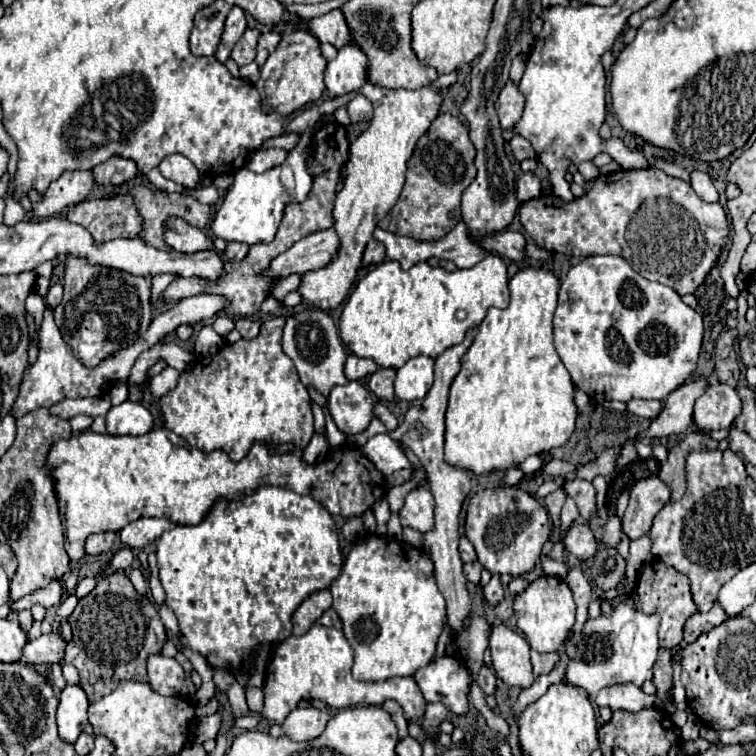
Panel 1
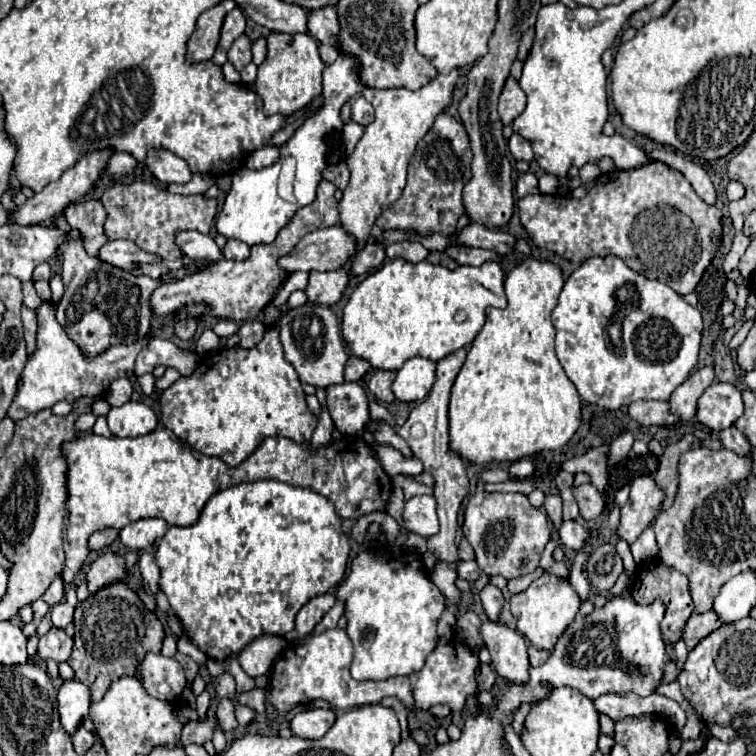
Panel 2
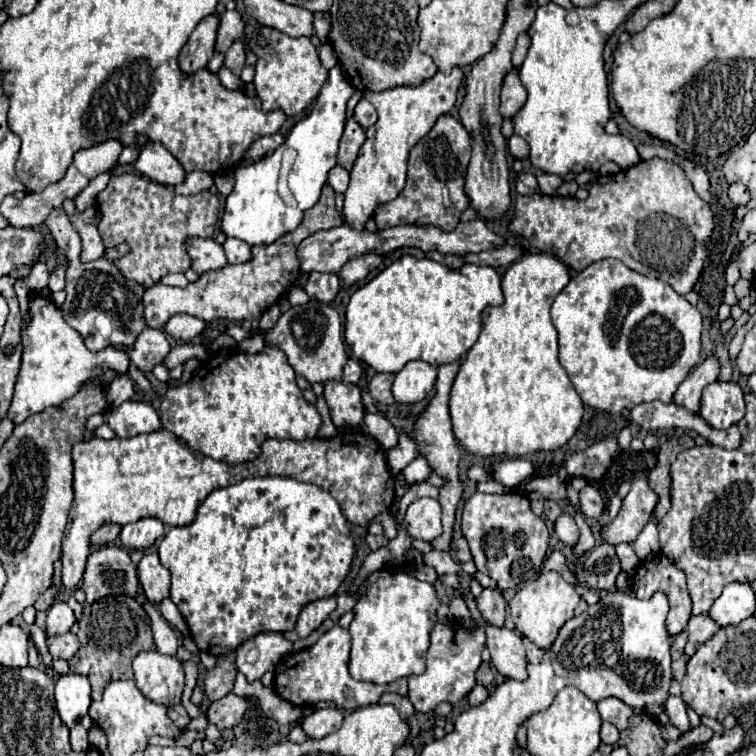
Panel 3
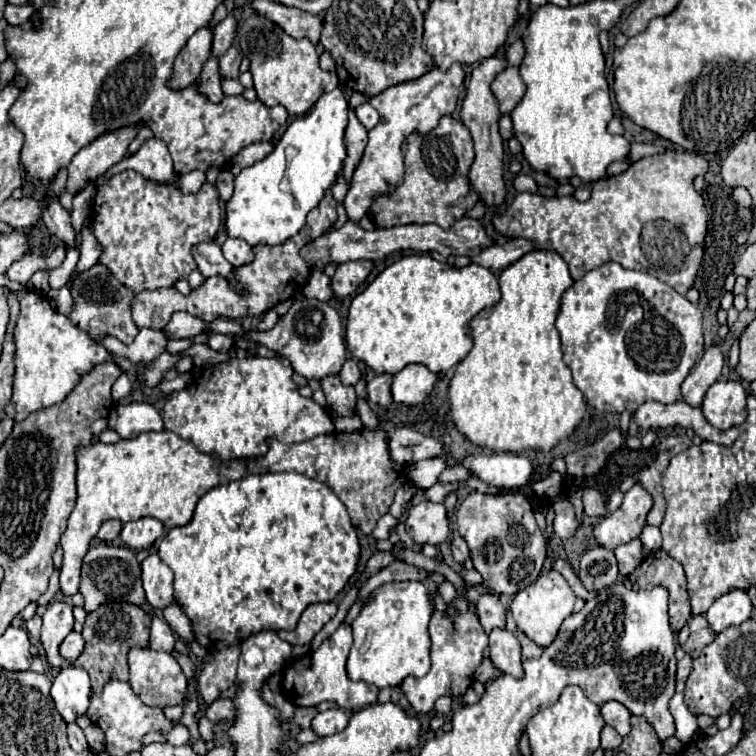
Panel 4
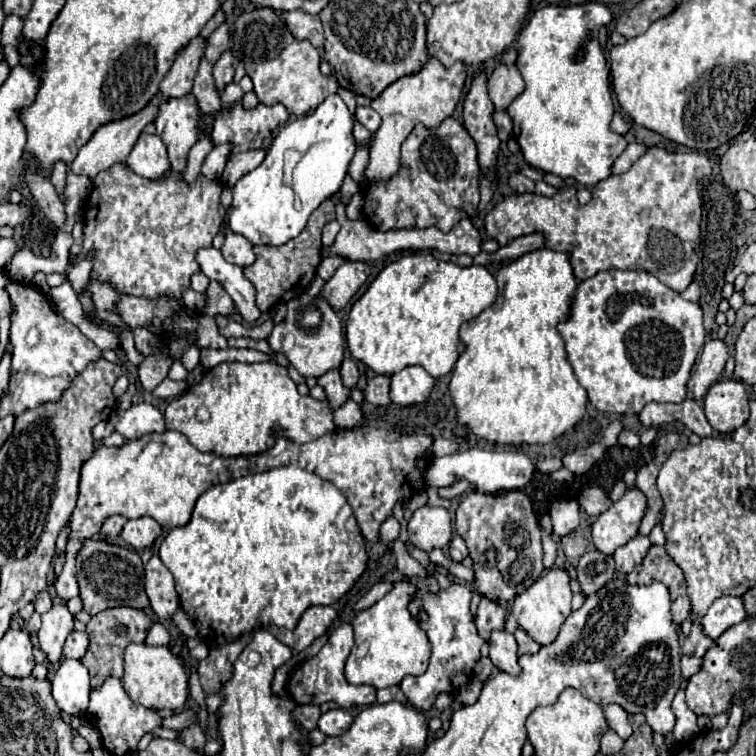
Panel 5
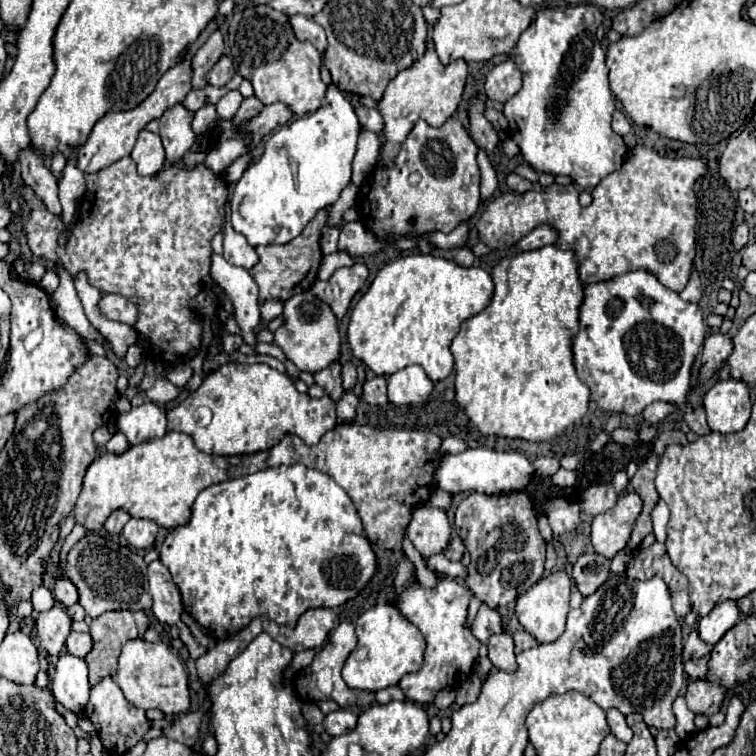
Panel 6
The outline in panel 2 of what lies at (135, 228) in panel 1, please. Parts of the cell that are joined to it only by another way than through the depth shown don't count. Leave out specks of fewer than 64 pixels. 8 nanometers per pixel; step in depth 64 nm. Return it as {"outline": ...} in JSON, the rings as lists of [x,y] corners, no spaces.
{"outline":[[[84,200],[70,204],[64,210],[64,216],[68,224],[82,232],[84,236],[84,248],[90,256],[98,256],[98,250],[108,242],[108,236],[104,234],[104,222],[106,222],[106,208],[100,200]]]}

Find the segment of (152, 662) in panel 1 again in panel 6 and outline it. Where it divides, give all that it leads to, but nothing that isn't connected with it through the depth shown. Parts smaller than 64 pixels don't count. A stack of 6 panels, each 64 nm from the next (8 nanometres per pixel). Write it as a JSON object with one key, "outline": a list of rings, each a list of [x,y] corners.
{"outline":[[[140,638],[128,640],[120,654],[116,682],[122,688],[126,700],[136,708],[158,708],[168,718],[184,714],[190,708],[188,674],[178,656],[172,654],[170,646],[164,642],[146,642]]]}

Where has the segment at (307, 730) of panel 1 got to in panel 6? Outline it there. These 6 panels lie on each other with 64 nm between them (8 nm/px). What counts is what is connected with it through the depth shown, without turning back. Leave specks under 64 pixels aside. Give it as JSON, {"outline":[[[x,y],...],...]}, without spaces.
{"outline":[[[336,710],[336,712],[326,714],[326,718],[324,718],[324,730],[330,736],[340,736],[340,734],[350,732],[356,726],[356,720],[358,720],[358,716],[352,714],[350,710]]]}

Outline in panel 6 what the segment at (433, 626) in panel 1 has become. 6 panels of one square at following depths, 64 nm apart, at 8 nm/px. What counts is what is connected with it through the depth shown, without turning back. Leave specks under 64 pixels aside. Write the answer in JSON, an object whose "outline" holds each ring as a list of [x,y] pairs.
{"outline":[[[398,600],[366,610],[356,620],[356,636],[358,644],[342,668],[342,678],[350,688],[378,692],[382,688],[396,686],[402,676],[418,672],[424,662],[424,636],[420,636],[420,630],[400,612]]]}

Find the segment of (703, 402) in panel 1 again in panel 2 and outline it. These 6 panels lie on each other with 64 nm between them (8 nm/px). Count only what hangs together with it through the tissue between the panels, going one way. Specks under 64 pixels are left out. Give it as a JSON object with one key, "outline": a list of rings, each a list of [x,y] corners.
{"outline":[[[716,382],[704,390],[704,394],[698,400],[696,420],[714,430],[720,432],[728,426],[732,426],[744,412],[742,394],[732,384]]]}

